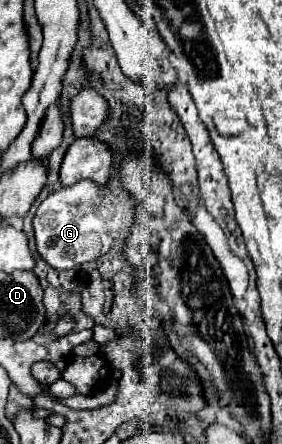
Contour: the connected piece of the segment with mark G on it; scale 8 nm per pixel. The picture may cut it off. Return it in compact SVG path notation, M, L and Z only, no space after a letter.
M81 180L69 188L49 194L37 208L33 232L39 256L55 270L71 270L103 256L117 238L123 224L133 220L133 200L125 194L109 192L91 180Z

